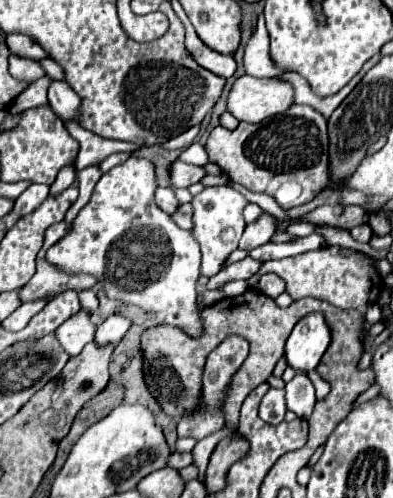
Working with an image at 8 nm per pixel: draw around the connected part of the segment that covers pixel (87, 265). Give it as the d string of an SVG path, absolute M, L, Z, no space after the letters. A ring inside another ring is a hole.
M131 155L123 165L117 165L113 167L111 171L107 171L99 183L95 185L95 191L93 191L93 197L91 201L87 203L87 207L83 207L77 215L77 219L73 221L73 229L67 237L63 237L63 241L59 241L55 247L51 247L51 251L47 251L47 259L51 259L51 263L55 263L59 269L63 269L65 273L91 273L95 275L103 287L105 287L105 293L111 297L111 299L119 299L123 303L131 303L131 305L139 305L147 311L159 311L159 313L165 313L169 317L167 325L173 325L173 327L179 327L183 329L189 337L197 339L199 335L203 335L203 317L201 317L201 311L197 307L197 301L195 301L195 283L199 279L199 265L201 265L201 251L199 251L199 243L197 239L193 237L191 231L183 231L175 225L175 221L171 219L171 215L167 215L165 211L159 209L159 205L155 203L155 189L157 189L157 181L155 181L155 165L147 159L141 159L141 157L135 157Z

